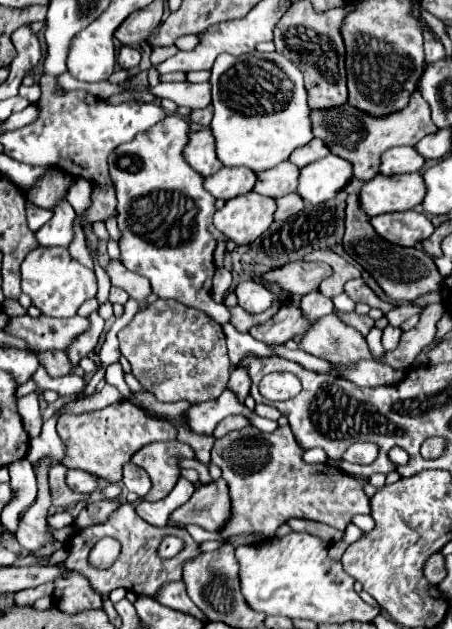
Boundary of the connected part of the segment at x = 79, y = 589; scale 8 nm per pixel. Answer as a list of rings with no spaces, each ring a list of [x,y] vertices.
[[[64,562],[58,564],[65,569],[65,579],[57,579],[53,601],[65,613],[77,613],[81,609],[101,609],[101,595],[89,585],[87,577],[81,573],[73,573],[65,567]]]

